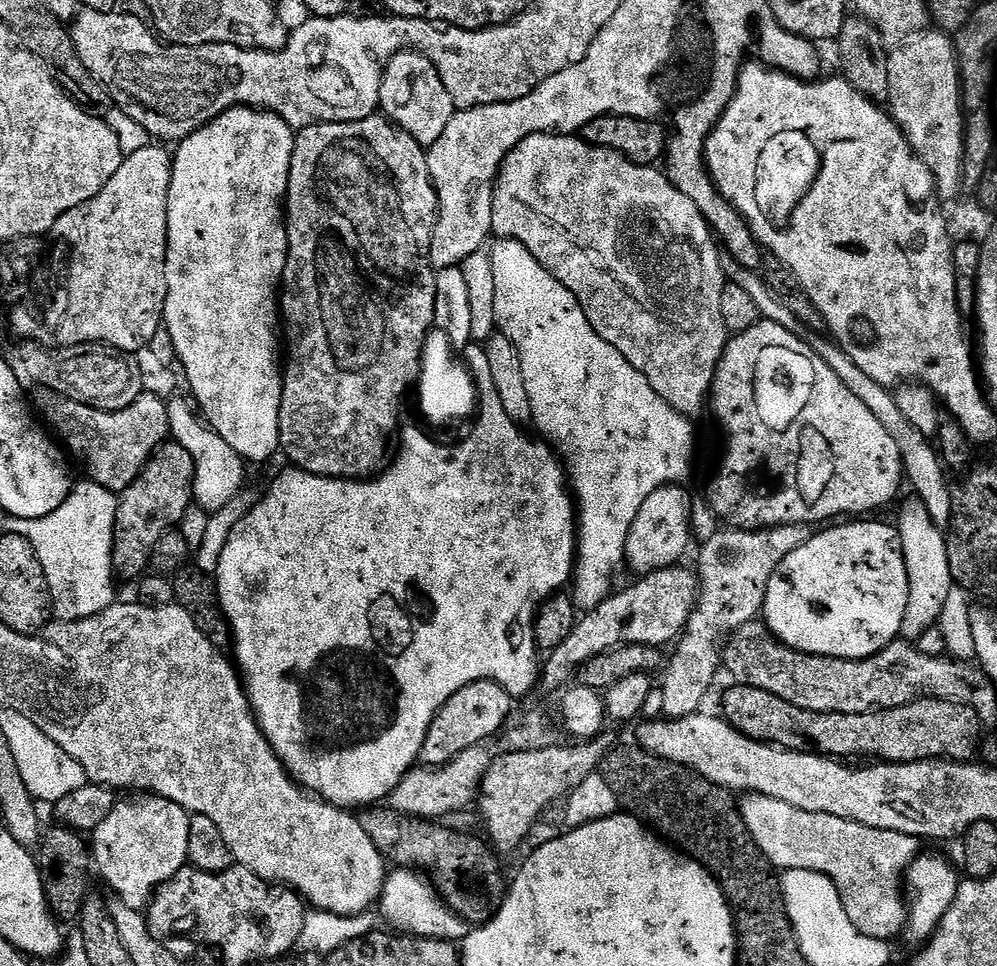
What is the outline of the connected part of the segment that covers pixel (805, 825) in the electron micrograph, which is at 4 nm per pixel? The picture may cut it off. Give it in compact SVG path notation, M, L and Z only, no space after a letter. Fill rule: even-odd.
M745 795L739 806L753 842L773 868L810 870L830 878L842 898L846 914L850 914L850 922L854 922L862 934L891 941L892 936L899 937L903 933L908 910L900 887L904 873L921 855L919 836L862 826L846 818L834 818L834 814L810 814L769 796Z

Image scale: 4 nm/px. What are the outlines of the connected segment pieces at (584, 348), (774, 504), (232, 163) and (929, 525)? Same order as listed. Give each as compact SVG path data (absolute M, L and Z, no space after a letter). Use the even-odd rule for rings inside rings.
M503 238L497 239L495 242L497 244L493 243L491 249L494 258L496 326L503 336L510 338L510 342L514 342L514 346L518 350L518 358L522 358L522 378L526 378L526 390L530 394L530 406L532 407L532 419L535 427L540 427L541 433L539 432L539 435L547 438L558 449L558 455L566 469L567 479L570 481L571 491L574 493L575 503L578 505L578 547L574 561L574 585L576 584L574 603L580 610L597 608L613 591L612 572L618 571L620 564L622 568L625 563L624 551L630 534L630 526L634 526L634 518L638 518L638 510L642 510L642 502L646 502L646 498L650 498L650 494L654 494L654 490L679 485L684 482L680 480L686 479L691 474L692 459L696 456L696 428L692 425L695 423L689 417L683 416L678 410L671 408L654 390L654 386L650 386L648 379L638 370L634 370L634 366L630 366L630 362L626 362L626 358L622 358L622 354L618 354L618 350L614 350L614 346L610 346L605 340L598 338L594 326L590 326L590 322L578 302L578 298L574 298L574 294L570 294L570 290L566 290L566 286L562 286L562 282L554 279L540 265L538 258L534 258L534 254L530 254L530 250L526 250L526 246L522 246L517 240L505 240Z
M761 319L759 324L755 324L754 326L750 326L750 330L746 330L745 332L735 333L729 339L727 346L724 348L724 353L722 354L722 358L718 362L718 366L716 367L716 373L714 374L714 382L712 383L712 390L710 393L710 412L713 412L716 415L716 420L718 423L724 427L724 436L728 441L724 444L724 457L720 460L720 472L724 476L716 476L712 481L708 484L708 504L710 507L716 511L716 516L720 520L725 520L723 523L730 528L746 528L749 530L755 530L757 528L773 528L774 526L786 526L787 524L807 524L809 526L816 526L816 523L819 520L828 520L824 522L832 522L837 518L850 518L855 514L870 514L874 508L880 508L883 504L888 504L891 502L892 498L899 492L900 490L900 480L902 484L902 477L904 476L904 463L900 461L900 451L898 447L894 444L894 439L890 438L887 434L886 429L880 422L878 422L877 418L874 418L873 414L842 384L840 378L838 378L837 374L834 374L834 370L830 368L815 353L812 348L811 343L806 339L799 340L799 335L795 331L790 329L783 328L782 325L778 325L773 321Z
M241 106L241 107L238 107L238 108L231 108L231 110L230 110L230 111L229 111L229 112L224 112L224 113L223 113L223 114L221 114L221 116L220 116L220 117L219 117L219 118L217 118L217 119L216 119L216 120L214 120L214 121L212 121L212 123L211 123L211 124L207 124L207 125L206 125L206 126L202 126L202 127L201 127L201 128L199 128L199 129L198 129L198 130L197 130L197 132L195 132L195 133L194 133L194 134L190 134L190 135L189 135L189 136L188 136L188 137L186 137L186 138L185 138L185 139L184 139L184 140L181 140L181 141L179 141L179 143L177 143L177 144L176 144L176 145L175 145L175 148L174 148L174 159L173 159L173 161L172 161L172 181L171 181L171 182L170 182L170 198L169 198L169 199L168 199L168 261L167 261L167 262L166 262L166 274L167 274L167 275L168 275L168 277L167 277L167 278L166 278L166 286L167 286L167 287L168 287L168 293L167 293L167 294L166 294L166 306L165 306L165 307L164 307L164 322L163 322L163 327L164 327L164 328L165 328L165 329L166 329L166 332L167 332L167 328L168 328L168 336L169 336L169 338L170 338L170 339L172 339L172 348L173 348L173 350L174 350L174 351L176 351L176 356L177 356L177 358L178 358L178 359L180 359L180 364L181 364L181 365L180 365L180 364L179 364L179 367L180 367L180 368L181 368L181 369L182 369L182 372L183 372L183 368L182 368L182 367L184 367L184 372L185 372L185 374L186 374L186 375L188 375L188 384L189 384L189 386L190 386L190 387L192 387L192 392L193 392L193 394L194 394L194 395L196 395L196 400L197 400L197 401L196 401L196 400L195 400L195 403L196 403L196 404L197 404L197 405L198 405L198 408L199 408L199 411L200 411L200 412L201 412L201 413L203 413L203 415L204 415L204 416L205 416L205 417L206 417L206 420L207 420L207 423L209 423L209 424L211 424L211 425L212 425L212 429L213 429L213 430L215 430L215 432L216 432L216 433L217 433L217 434L219 434L219 435L220 435L220 436L221 436L221 437L222 437L222 438L226 438L226 442L227 442L227 443L228 443L228 444L229 444L229 446L230 446L230 447L232 447L232 449L234 449L234 451L236 451L236 452L237 452L237 453L238 453L238 455L240 455L240 456L241 456L241 458L243 458L243 459L244 459L244 461L245 461L245 462L252 462L252 460L268 460L268 459L270 459L270 458L271 458L271 456L272 456L272 455L274 455L274 454L275 454L275 452L277 452L277 453L279 453L279 452L280 452L280 451L281 451L281 446L280 446L280 430L281 430L281 427L282 427L282 409L283 409L283 407L284 407L284 374L283 374L283 371L282 371L282 356L281 356L281 353L280 353L280 356L279 356L279 354L278 354L278 353L276 353L276 351L278 351L278 350L279 350L279 348L280 348L280 351L281 351L281 348L282 348L282 336L281 336L281 333L280 333L280 331L281 331L281 328L282 328L282 309L281 309L281 307L280 307L280 305L279 305L279 303L278 303L278 289L279 289L279 288L280 288L280 287L281 287L281 284L282 284L282 281L283 281L283 279L284 279L284 267L285 267L285 266L286 266L286 262L287 262L287 261L288 261L288 225L287 225L287 223L286 223L286 200L285 200L285 197L287 197L287 195L288 195L288 179L289 179L289 178L290 178L290 172L291 172L291 170L292 170L292 155L293 155L293 154L294 154L294 146L295 146L295 145L296 145L296 132L295 132L295 131L294 131L294 130L293 130L293 129L292 129L292 127L291 127L291 126L290 126L290 125L288 125L288 123L287 123L287 122L285 122L285 120L284 120L284 119L282 119L282 117L280 117L280 116L276 116L276 115L274 115L274 113L272 113L272 112L269 112L269 111L267 111L267 110L261 110L261 109L259 109L259 108L245 108L245 107L243 107L243 106Z
M915 498L909 500L900 516L900 524L898 523L900 545L910 582L910 598L906 602L906 618L902 618L900 636L914 642L916 649L922 654L942 656L947 653L948 647L937 624L942 614L942 606L946 606L946 594L950 594L954 586L947 558L947 542L930 514L926 514L926 506L922 506Z

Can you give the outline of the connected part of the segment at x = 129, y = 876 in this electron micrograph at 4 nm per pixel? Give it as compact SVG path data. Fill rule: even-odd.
M140 794L135 798L117 802L106 822L91 833L90 855L95 871L112 887L115 899L135 912L144 912L156 889L188 864L190 814L181 804L155 794Z

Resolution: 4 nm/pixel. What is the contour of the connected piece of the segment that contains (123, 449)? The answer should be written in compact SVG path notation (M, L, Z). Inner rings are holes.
M37 387L34 408L52 423L51 431L66 445L67 451L84 467L93 484L101 484L117 494L125 492L142 474L146 462L169 439L172 427L165 397L145 392L126 410L107 412L94 406L86 406L69 396Z

